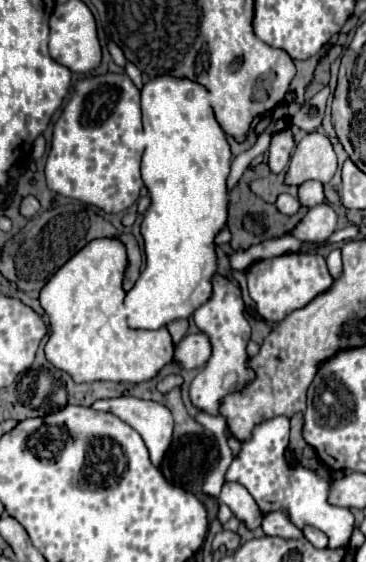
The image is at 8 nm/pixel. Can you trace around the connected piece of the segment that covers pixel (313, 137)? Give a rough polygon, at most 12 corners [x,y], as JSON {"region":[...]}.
{"region":[[309,132],[289,162],[285,182],[325,184],[329,202],[339,202],[329,180],[337,156],[329,138]]}

